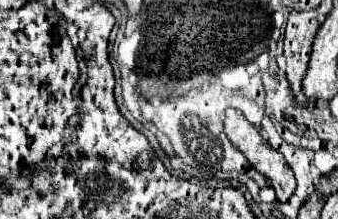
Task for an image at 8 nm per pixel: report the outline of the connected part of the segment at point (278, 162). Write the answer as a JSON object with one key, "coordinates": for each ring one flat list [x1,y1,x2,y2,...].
{"coordinates":[[227,109,225,133,229,141,247,157,249,165,271,183,277,191,277,199,285,203,295,191,295,177,283,155,275,151,237,109]]}

